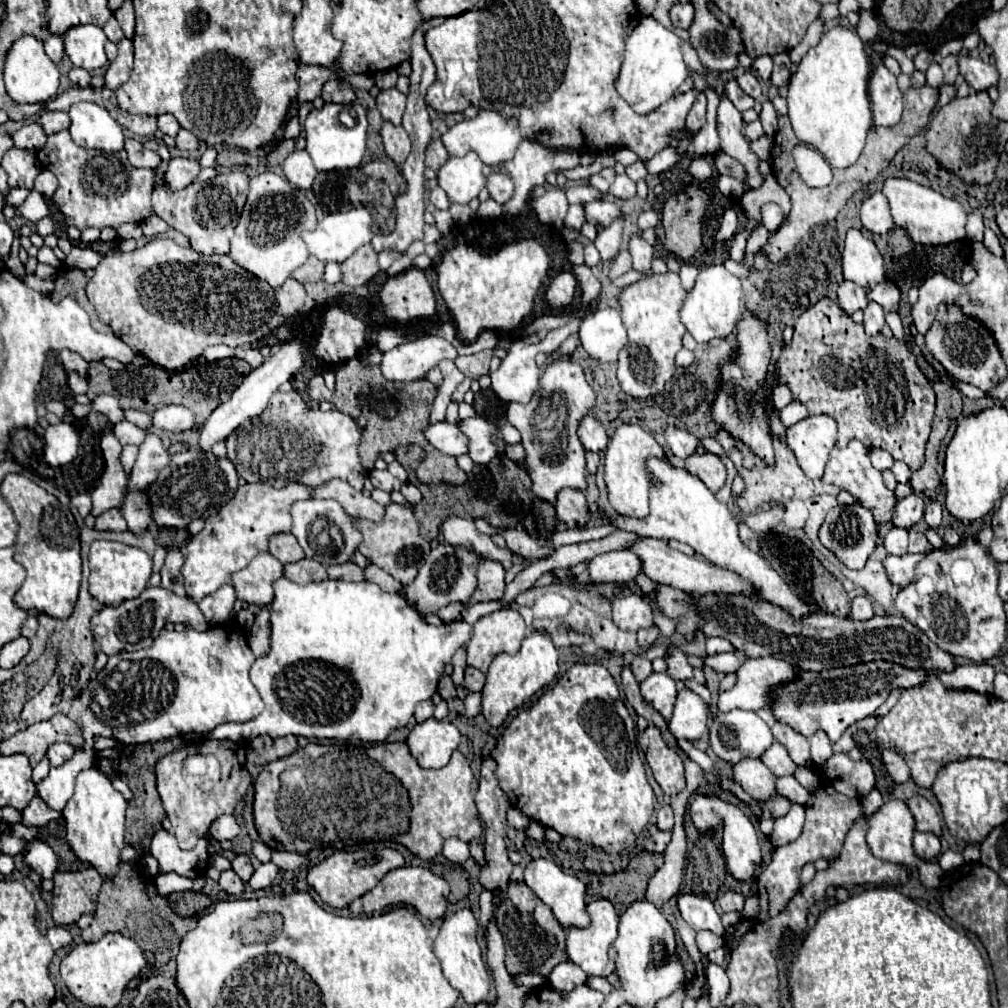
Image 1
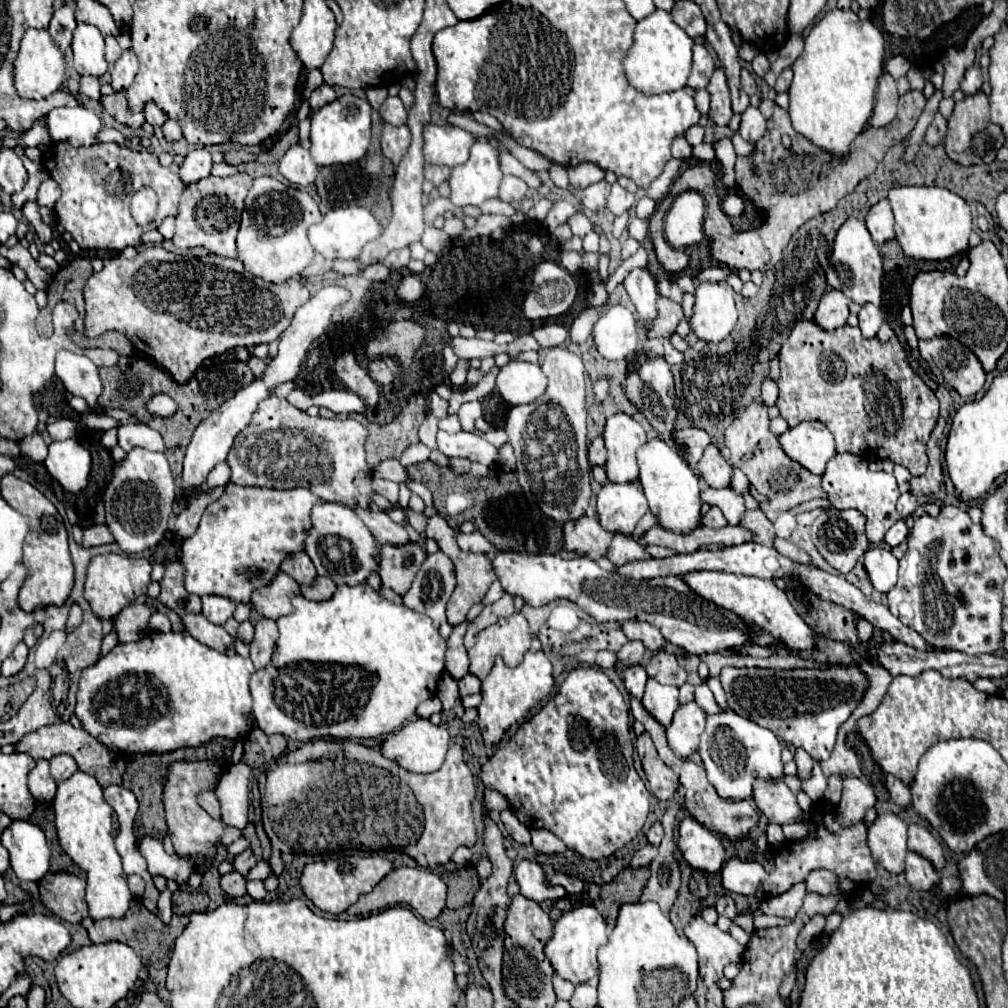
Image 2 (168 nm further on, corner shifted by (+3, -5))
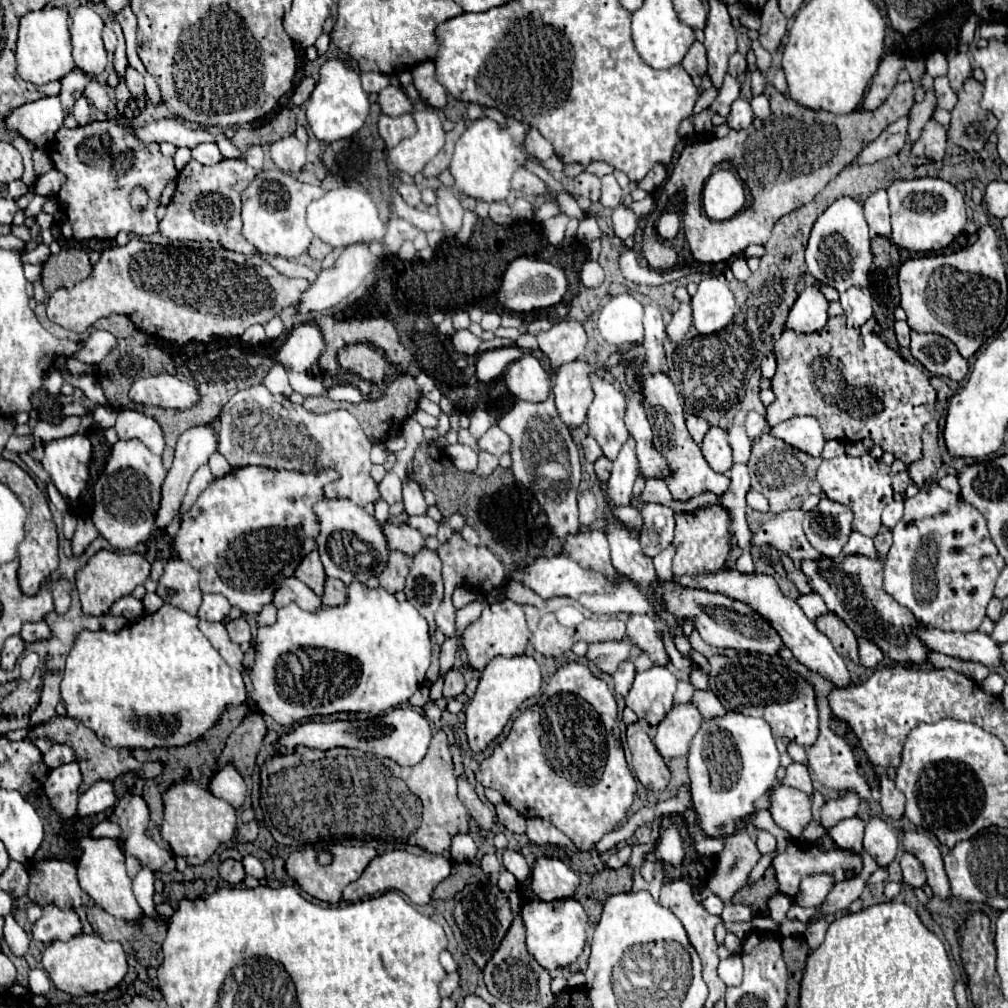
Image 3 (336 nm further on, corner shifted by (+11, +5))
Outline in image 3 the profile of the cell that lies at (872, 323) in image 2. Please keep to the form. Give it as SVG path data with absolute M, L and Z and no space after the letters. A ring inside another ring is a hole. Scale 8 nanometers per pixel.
M850 287L840 295L840 305L850 327L862 327L872 317L872 297L858 287Z

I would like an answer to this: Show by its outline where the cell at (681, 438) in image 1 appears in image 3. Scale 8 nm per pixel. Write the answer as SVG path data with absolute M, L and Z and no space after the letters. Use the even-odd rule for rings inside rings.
M688 415L688 417L686 417L686 425L688 425L688 431L690 431L690 437L692 437L696 443L702 443L706 431L710 429L710 425L708 425L702 417L696 417L696 415Z

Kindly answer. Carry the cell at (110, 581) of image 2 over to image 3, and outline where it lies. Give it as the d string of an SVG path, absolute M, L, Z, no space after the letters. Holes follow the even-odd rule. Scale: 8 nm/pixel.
M100 549L96 555L88 559L88 563L76 571L76 587L80 593L82 611L88 615L106 615L110 605L134 591L136 585L142 585L150 575L150 563L140 553L126 551L106 551Z

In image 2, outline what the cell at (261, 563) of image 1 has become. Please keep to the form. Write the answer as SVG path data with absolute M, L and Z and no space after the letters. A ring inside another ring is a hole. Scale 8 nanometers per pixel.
M286 573L276 575L276 579L264 587L264 591L256 591L256 595L252 595L252 607L268 617L268 619L278 619L282 615L290 615L294 611L290 597L292 595L300 595L300 585L288 577Z

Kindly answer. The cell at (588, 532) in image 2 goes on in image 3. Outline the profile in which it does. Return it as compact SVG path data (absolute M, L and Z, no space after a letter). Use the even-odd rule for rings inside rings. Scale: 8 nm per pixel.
M580 529L570 533L564 539L564 553L576 559L580 565L604 573L606 577L616 579L618 573L610 563L610 545L602 531L598 529Z

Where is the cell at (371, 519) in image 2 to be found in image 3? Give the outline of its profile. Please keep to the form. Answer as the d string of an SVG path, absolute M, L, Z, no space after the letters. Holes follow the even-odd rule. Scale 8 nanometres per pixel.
M384 521L382 529L384 529L384 535L388 537L390 549L416 555L424 547L424 537L420 535L420 531L410 529L408 525L394 525L390 521Z

